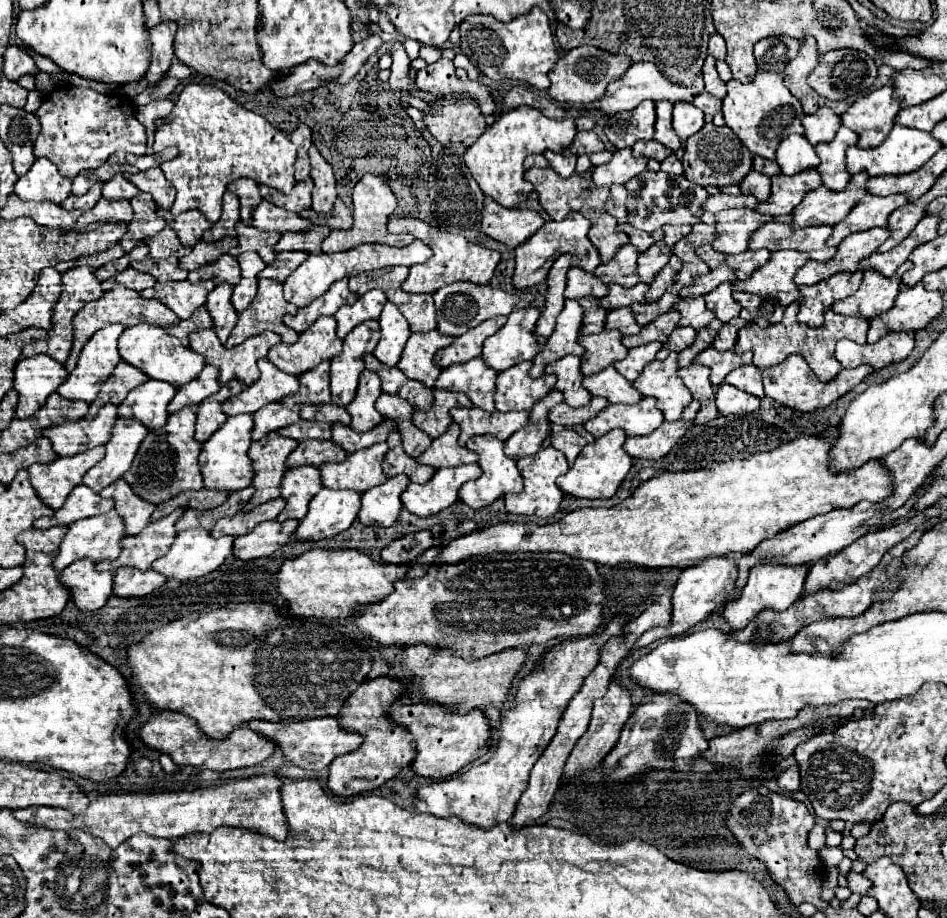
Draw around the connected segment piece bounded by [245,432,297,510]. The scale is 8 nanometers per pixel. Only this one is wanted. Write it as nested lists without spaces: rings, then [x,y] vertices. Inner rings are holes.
[[[279,432],[267,434],[265,438],[257,440],[249,448],[249,456],[253,460],[255,468],[255,494],[245,504],[245,510],[251,510],[253,506],[259,506],[263,502],[269,502],[277,496],[281,496],[281,478],[285,476],[285,460],[287,456],[297,448],[297,442],[291,438],[281,438]]]

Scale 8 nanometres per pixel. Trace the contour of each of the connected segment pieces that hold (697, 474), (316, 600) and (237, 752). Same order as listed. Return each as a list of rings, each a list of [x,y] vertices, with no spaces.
[[[801,436],[785,446],[779,446],[777,450],[755,454],[745,460],[719,462],[711,468],[701,468],[693,472],[661,472],[643,482],[635,490],[635,494],[631,494],[625,502],[621,502],[615,508],[577,508],[563,516],[557,524],[539,526],[535,522],[501,522],[459,536],[441,548],[433,564],[457,564],[465,558],[485,556],[493,552],[561,552],[609,566],[631,562],[647,568],[675,568],[681,562],[701,562],[709,556],[737,552],[749,554],[759,546],[759,542],[773,538],[781,530],[787,530],[789,526],[799,524],[807,518],[825,514],[833,508],[847,508],[861,500],[881,502],[891,494],[893,482],[889,472],[885,472],[881,460],[871,460],[855,472],[841,472],[835,476],[827,470],[829,448],[831,440],[823,440],[817,436]]]
[[[313,548],[281,564],[277,572],[277,590],[285,598],[289,612],[295,616],[345,618],[351,616],[359,604],[381,602],[393,592],[393,582],[401,580],[405,572],[405,566],[377,564],[359,550]]]
[[[159,712],[159,714],[151,716],[139,728],[137,736],[143,740],[145,746],[159,750],[161,754],[169,754],[171,760],[181,768],[183,766],[197,766],[197,768],[211,768],[211,770],[245,768],[245,766],[261,764],[275,750],[275,744],[271,740],[249,730],[247,726],[239,726],[223,740],[211,740],[195,726],[193,718],[179,714],[179,712]]]

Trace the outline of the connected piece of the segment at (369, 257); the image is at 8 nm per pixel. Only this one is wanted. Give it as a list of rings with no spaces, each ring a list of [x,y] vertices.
[[[415,240],[409,246],[403,248],[395,248],[395,246],[387,246],[387,244],[361,244],[355,246],[351,250],[345,252],[335,252],[335,254],[319,254],[319,256],[309,256],[287,280],[285,280],[285,300],[303,308],[307,304],[311,304],[317,296],[321,296],[323,292],[329,290],[329,286],[341,278],[349,278],[361,272],[371,272],[371,270],[379,270],[379,268],[387,268],[387,266],[413,266],[413,264],[423,264],[425,260],[431,258],[431,250],[429,246],[425,246],[421,240]]]

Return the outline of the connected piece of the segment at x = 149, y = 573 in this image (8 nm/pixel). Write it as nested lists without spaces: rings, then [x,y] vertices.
[[[119,568],[115,572],[115,586],[113,594],[131,598],[131,596],[145,596],[153,590],[157,590],[167,578],[163,574],[153,572],[151,568],[141,572],[137,568]]]

